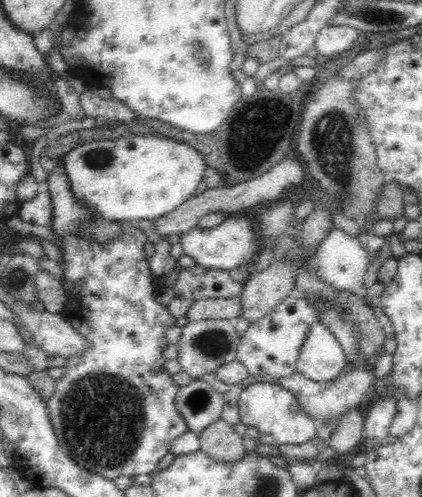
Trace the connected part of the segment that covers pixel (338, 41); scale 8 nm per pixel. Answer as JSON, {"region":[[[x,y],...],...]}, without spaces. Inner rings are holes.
{"region":[[[326,25],[316,37],[314,47],[319,54],[330,58],[351,49],[359,30],[351,26]]]}

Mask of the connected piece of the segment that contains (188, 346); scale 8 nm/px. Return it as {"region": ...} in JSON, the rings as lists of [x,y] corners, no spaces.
{"region":[[[230,319],[196,320],[182,326],[182,336],[178,340],[178,361],[182,371],[188,373],[195,380],[202,380],[207,373],[216,372],[222,364],[228,364],[237,359],[238,343],[241,338]]]}

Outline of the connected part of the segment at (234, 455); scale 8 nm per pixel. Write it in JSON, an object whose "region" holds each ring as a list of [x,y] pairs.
{"region":[[[221,418],[206,426],[198,436],[201,451],[220,463],[237,464],[246,457],[243,438],[236,433],[234,426]]]}

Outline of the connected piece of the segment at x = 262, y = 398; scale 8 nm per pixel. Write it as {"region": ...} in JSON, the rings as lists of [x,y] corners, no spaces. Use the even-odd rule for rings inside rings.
{"region":[[[268,380],[245,386],[238,402],[240,423],[254,426],[260,434],[272,434],[276,444],[302,444],[315,436],[318,422],[304,413],[296,396]]]}

